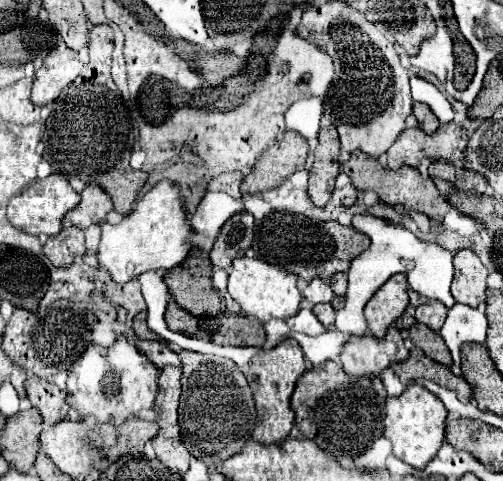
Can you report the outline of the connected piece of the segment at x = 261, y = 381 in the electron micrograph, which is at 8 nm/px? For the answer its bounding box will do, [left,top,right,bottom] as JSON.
[246,338,304,444]

